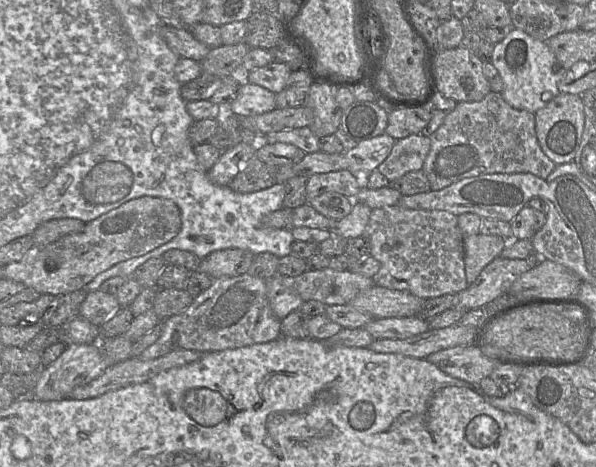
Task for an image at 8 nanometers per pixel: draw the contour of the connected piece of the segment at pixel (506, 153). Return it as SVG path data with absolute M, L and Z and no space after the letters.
M490 91L481 101L457 103L453 111L447 113L441 126L430 136L430 151L422 170L427 176L430 189L441 190L462 179L483 174L531 173L546 179L556 164L542 151L535 130L535 114L512 108L501 93Z

